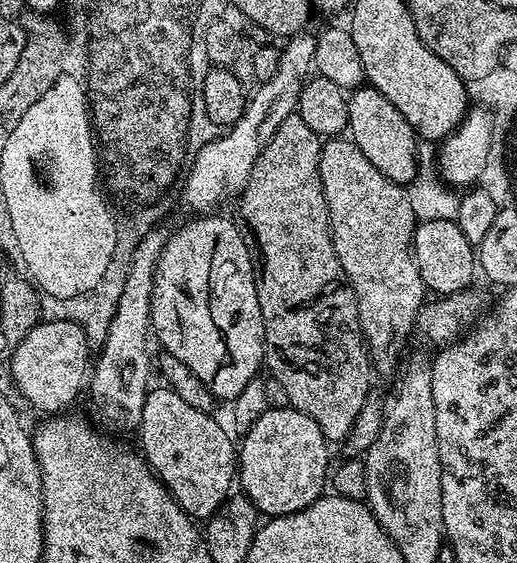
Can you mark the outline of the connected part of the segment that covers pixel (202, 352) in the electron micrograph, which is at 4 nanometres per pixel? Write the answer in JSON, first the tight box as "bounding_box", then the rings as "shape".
{"bounding_box":[152,213,264,401],"shape":[[[209,213],[199,217],[192,217],[185,227],[177,229],[173,235],[167,236],[164,251],[160,254],[160,260],[156,266],[154,273],[154,293],[152,294],[152,329],[154,339],[164,346],[163,350],[169,355],[178,357],[178,361],[182,361],[182,365],[190,365],[190,369],[198,376],[206,385],[206,389],[210,389],[210,393],[217,400],[225,399],[231,401],[238,397],[238,393],[242,393],[242,389],[246,389],[246,385],[250,385],[250,381],[257,378],[259,367],[264,363],[264,322],[262,321],[262,309],[258,305],[258,275],[254,270],[252,272],[252,255],[248,252],[248,247],[244,244],[244,239],[240,236],[240,231],[228,219],[223,219],[220,213]]]}

